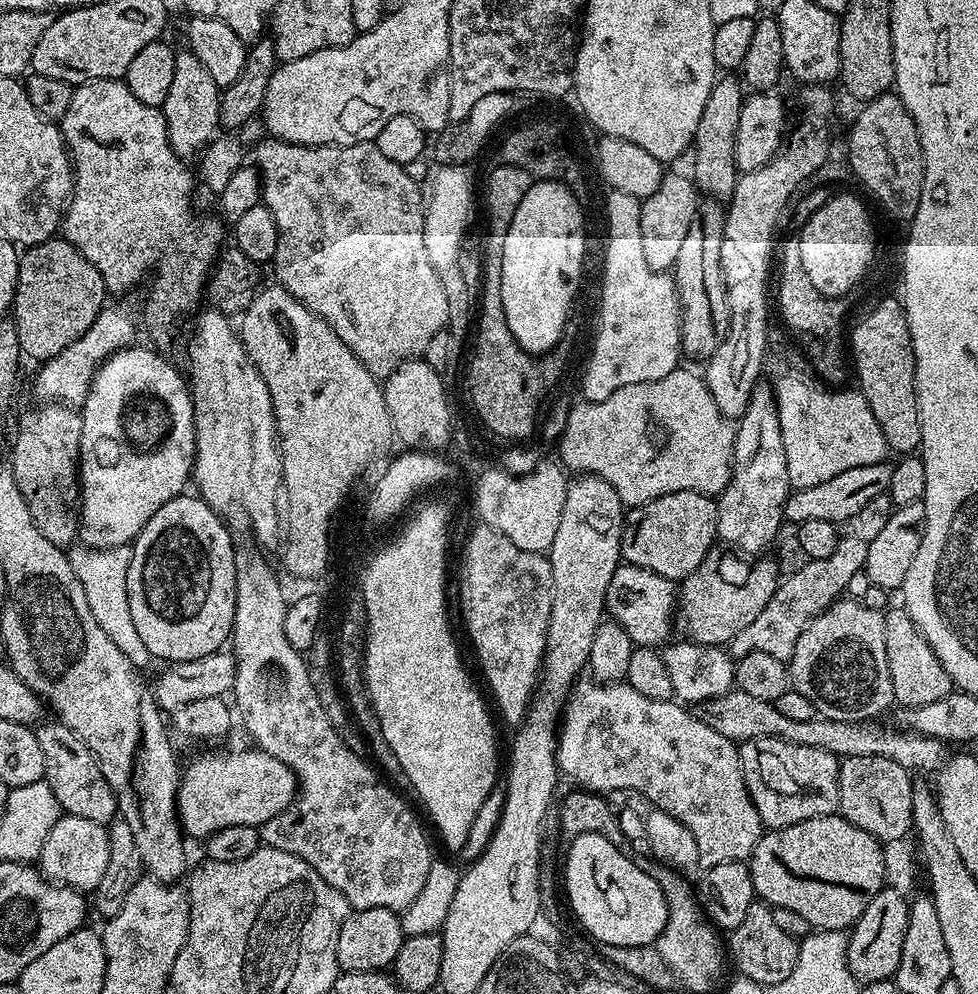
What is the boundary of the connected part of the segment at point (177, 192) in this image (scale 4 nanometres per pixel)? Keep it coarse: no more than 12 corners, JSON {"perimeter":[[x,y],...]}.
{"perimeter":[[75,85],[63,239],[109,293],[152,272],[164,340],[201,307],[225,221],[163,111]]}

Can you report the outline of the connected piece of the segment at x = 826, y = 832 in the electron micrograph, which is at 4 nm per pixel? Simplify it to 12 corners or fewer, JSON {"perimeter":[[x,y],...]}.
{"perimeter":[[843,814],[761,835],[757,897],[846,930],[886,884],[881,841]]}

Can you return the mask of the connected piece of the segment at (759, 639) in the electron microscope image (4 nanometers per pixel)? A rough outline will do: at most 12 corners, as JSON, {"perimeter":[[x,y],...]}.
{"perimeter":[[868,542],[784,576],[730,652],[788,662],[802,630],[864,571]]}

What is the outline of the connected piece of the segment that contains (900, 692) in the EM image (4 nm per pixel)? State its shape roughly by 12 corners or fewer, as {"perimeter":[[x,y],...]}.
{"perimeter":[[902,606],[884,612],[886,666],[901,708],[954,690]]}

